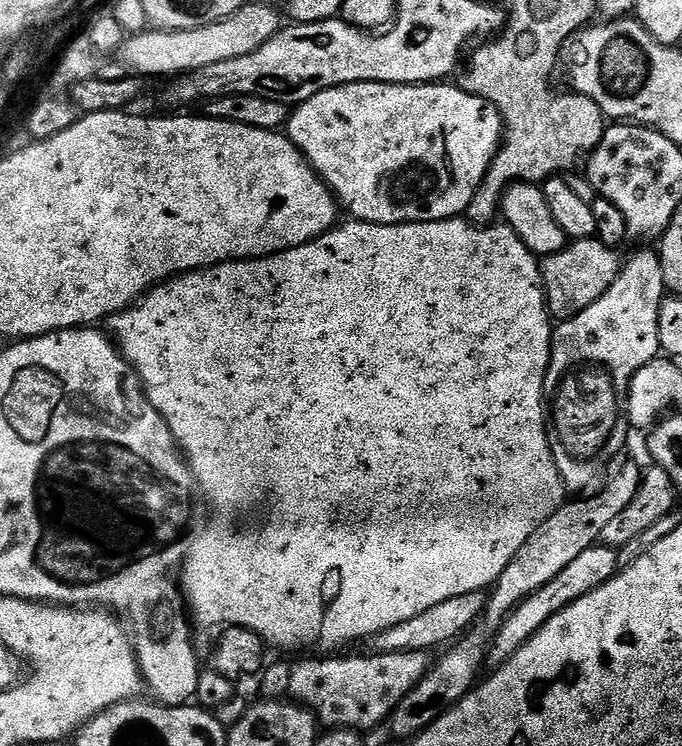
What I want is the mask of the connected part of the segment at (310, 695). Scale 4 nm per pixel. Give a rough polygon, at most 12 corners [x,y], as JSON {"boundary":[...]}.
{"boundary":[[428,652],[284,660],[263,695],[324,726],[369,730],[430,667]]}

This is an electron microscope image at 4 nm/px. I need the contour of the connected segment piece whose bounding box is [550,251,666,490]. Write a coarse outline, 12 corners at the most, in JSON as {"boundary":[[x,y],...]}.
{"boundary":[[636,252],[552,334],[550,439],[565,489],[628,440],[661,355],[662,262]]}

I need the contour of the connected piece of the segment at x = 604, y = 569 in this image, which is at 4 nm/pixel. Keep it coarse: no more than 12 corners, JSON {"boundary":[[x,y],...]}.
{"boundary":[[617,549],[582,550],[554,582],[505,618],[490,645],[499,666],[554,614],[618,571]]}

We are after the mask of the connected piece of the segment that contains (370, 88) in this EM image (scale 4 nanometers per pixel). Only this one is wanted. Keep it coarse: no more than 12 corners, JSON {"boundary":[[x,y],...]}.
{"boundary":[[448,82],[343,84],[286,135],[365,224],[465,215],[504,122]]}

